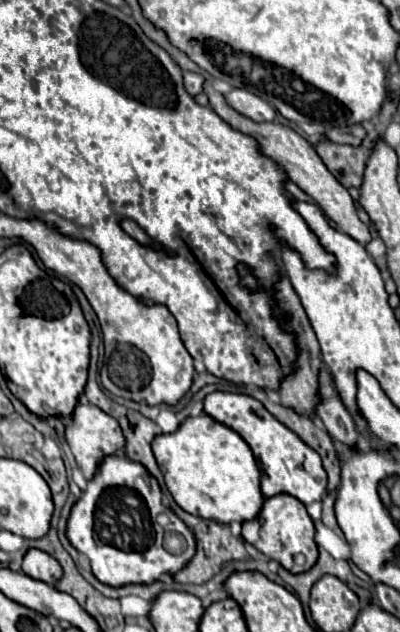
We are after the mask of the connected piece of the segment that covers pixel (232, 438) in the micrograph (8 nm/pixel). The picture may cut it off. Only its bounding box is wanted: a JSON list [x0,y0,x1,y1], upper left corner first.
[151,413,265,523]

